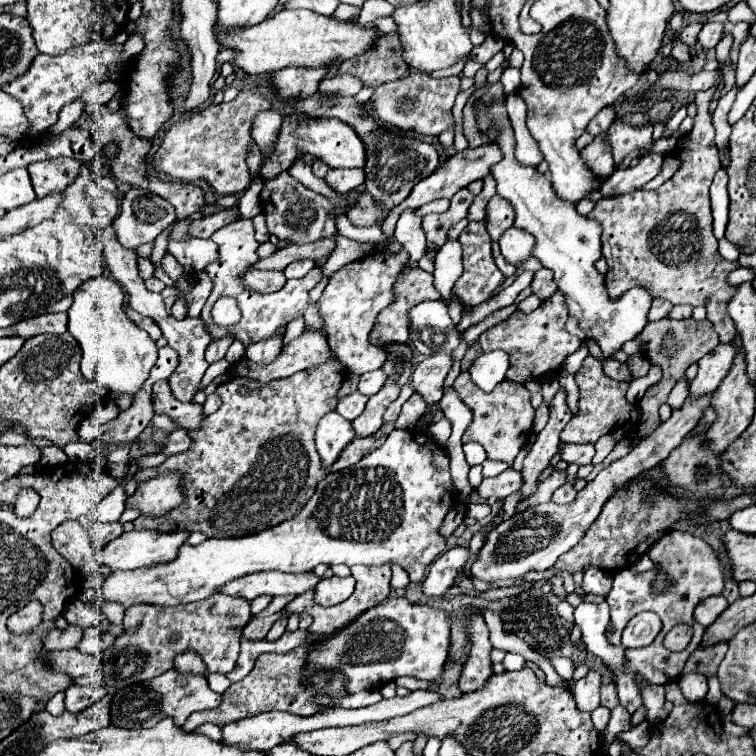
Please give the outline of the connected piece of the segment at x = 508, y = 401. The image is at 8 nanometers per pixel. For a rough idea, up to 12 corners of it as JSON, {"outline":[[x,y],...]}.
{"outline":[[468,378],[454,390],[474,412],[462,444],[512,460],[532,434],[534,408],[522,384],[484,392]]}

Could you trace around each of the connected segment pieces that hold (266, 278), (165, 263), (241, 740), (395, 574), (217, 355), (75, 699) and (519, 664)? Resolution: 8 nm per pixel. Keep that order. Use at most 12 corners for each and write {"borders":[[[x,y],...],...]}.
{"borders":[[[248,270],[244,280],[262,294],[286,284],[282,270]],[[170,254],[162,258],[162,268],[174,282],[184,276],[184,268]],[[416,690],[312,716],[264,712],[222,726],[222,740],[268,752],[302,732],[390,720],[444,700]],[[392,566],[394,590],[406,588],[410,580],[408,574],[400,566]],[[234,338],[210,342],[206,362],[222,360]],[[100,684],[70,686],[66,710],[82,712],[106,690]],[[506,654],[506,670],[526,668],[526,660],[518,654]]]}

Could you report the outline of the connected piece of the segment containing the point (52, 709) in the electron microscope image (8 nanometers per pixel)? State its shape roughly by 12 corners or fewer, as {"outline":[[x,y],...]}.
{"outline":[[58,692],[48,704],[46,710],[52,716],[64,712],[64,692]]}

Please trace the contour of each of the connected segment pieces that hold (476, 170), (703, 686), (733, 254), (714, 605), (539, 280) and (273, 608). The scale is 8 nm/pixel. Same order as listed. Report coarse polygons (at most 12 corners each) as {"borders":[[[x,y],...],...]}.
{"borders":[[[496,142],[456,152],[384,220],[394,234],[404,208],[416,210],[484,178],[504,154]],[[702,674],[680,676],[678,686],[688,702],[702,702],[708,684]],[[726,238],[720,240],[720,254],[738,260],[740,250]],[[724,596],[706,598],[694,608],[694,620],[706,628],[724,612]],[[538,270],[530,288],[540,300],[546,300],[558,286],[552,270]],[[276,596],[267,609],[256,616],[266,617],[277,613],[295,596]]]}

